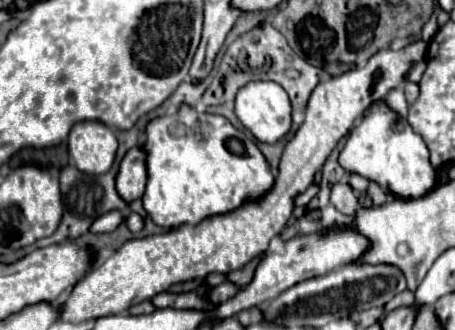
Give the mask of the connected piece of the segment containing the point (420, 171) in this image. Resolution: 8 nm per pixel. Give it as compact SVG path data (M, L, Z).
M383 100L373 102L353 124L339 154L339 164L343 170L377 182L381 188L391 190L399 198L421 198L435 186L435 170L429 162L423 138L419 138L409 122L391 110Z

